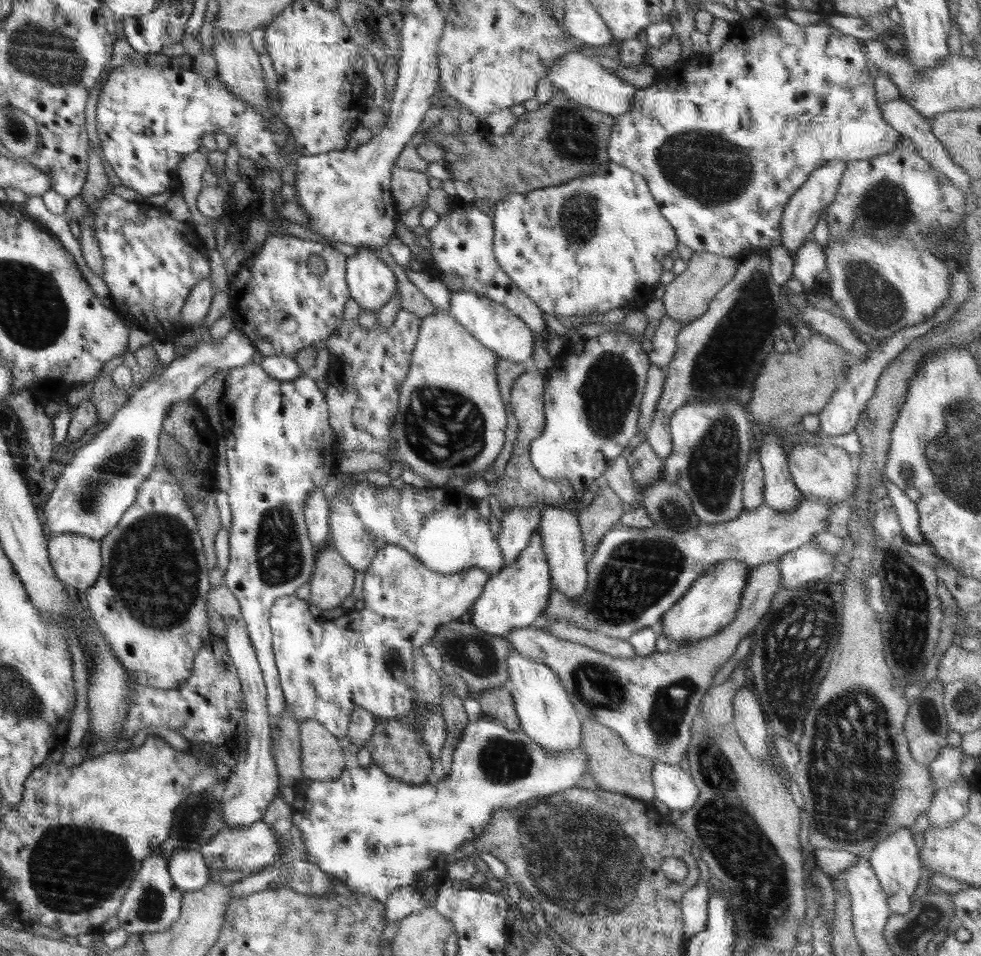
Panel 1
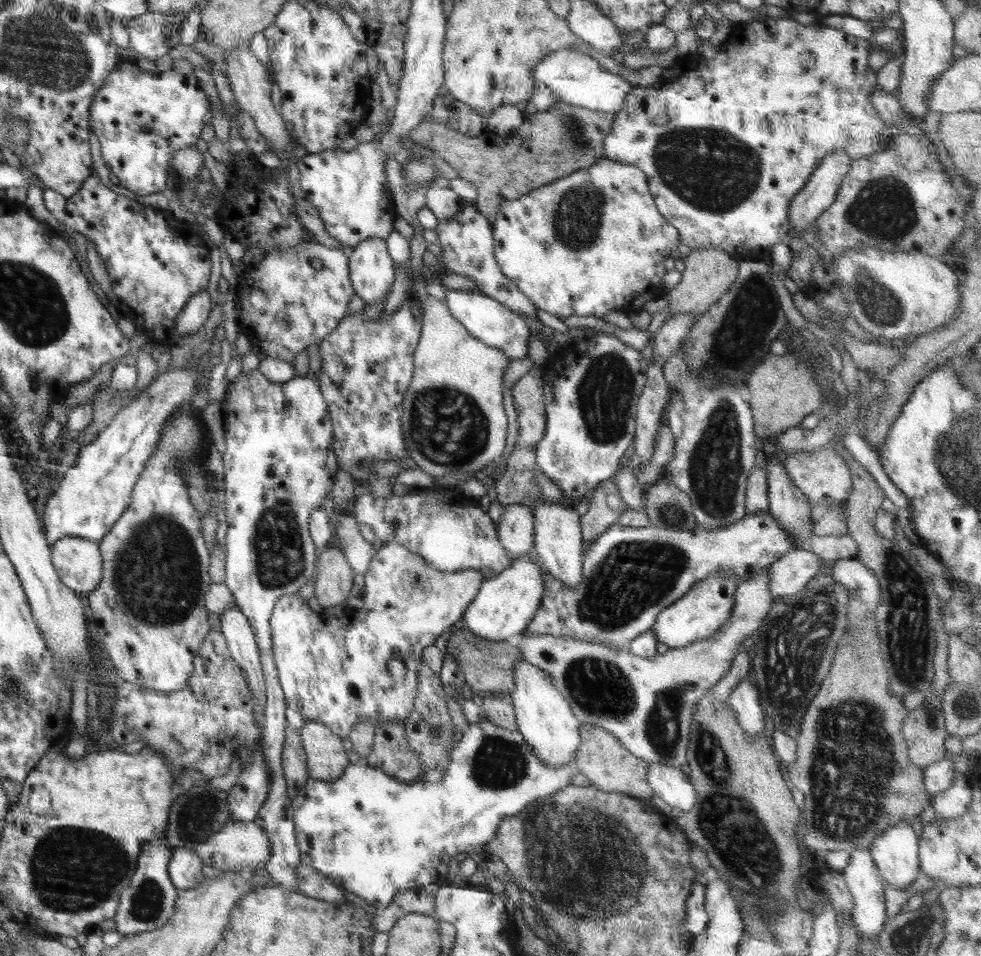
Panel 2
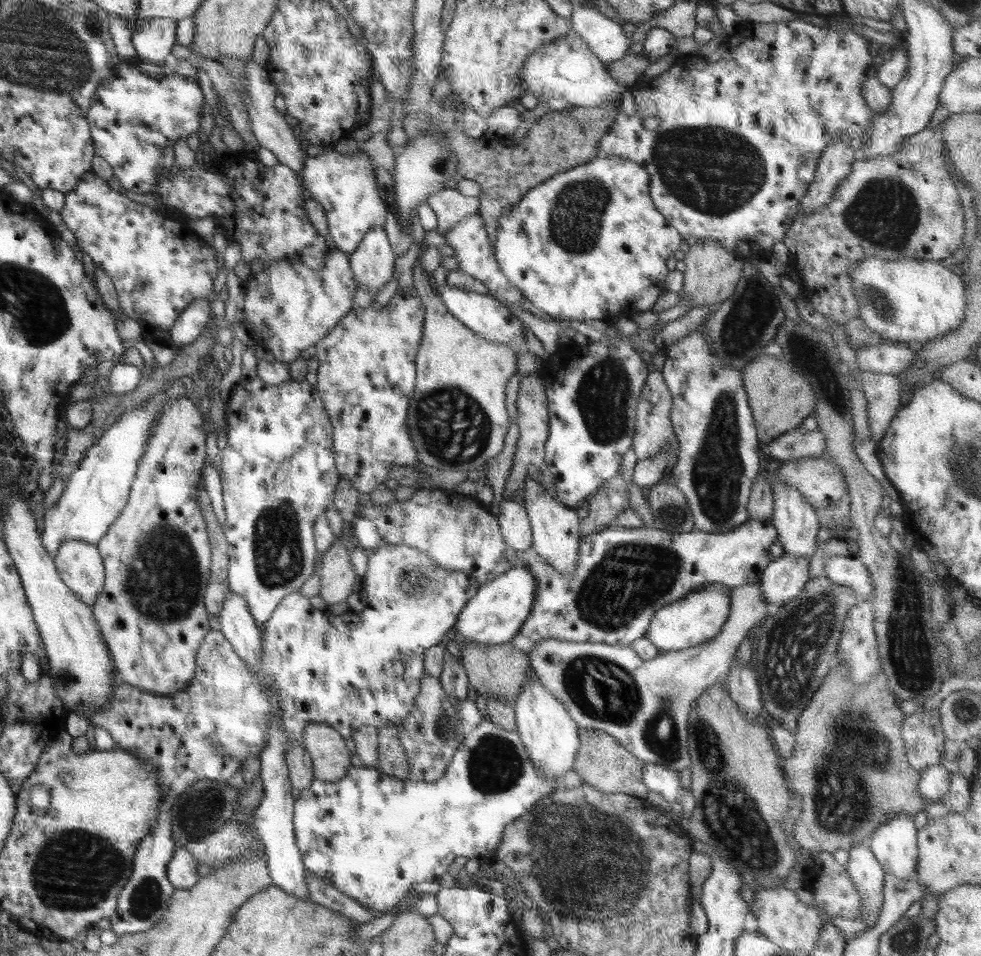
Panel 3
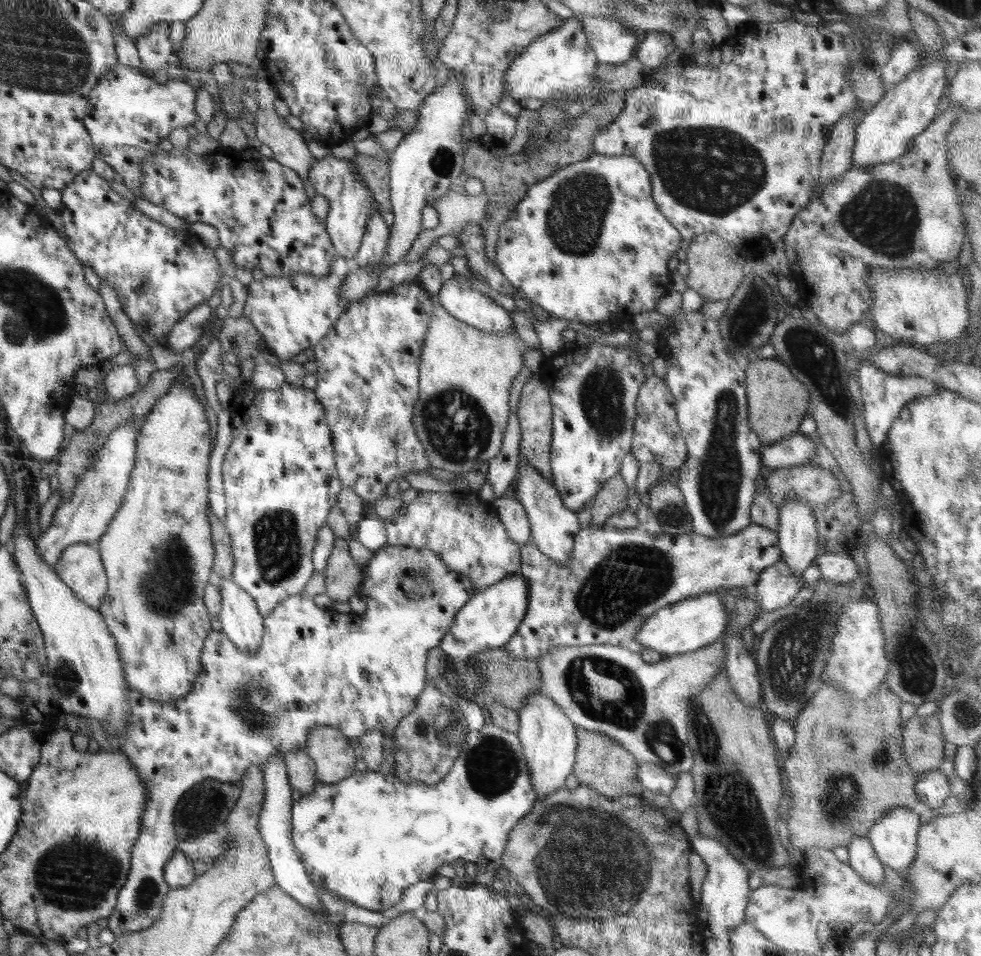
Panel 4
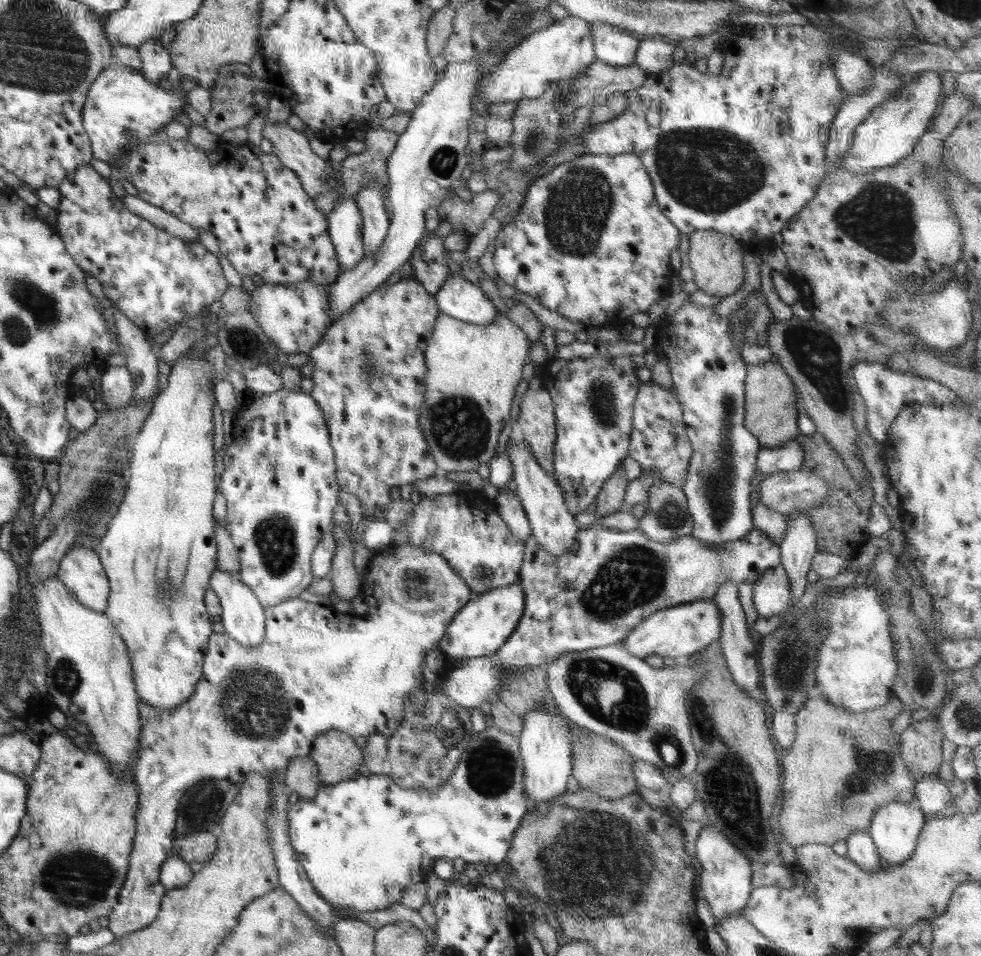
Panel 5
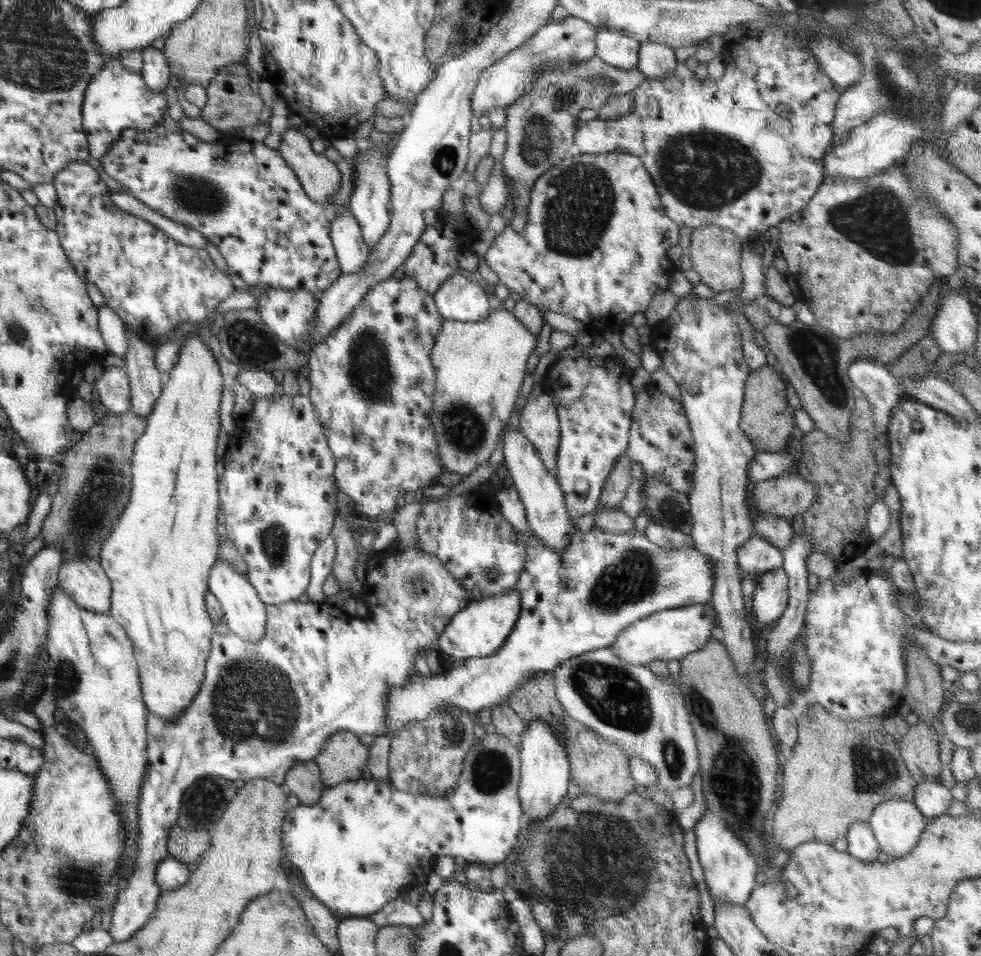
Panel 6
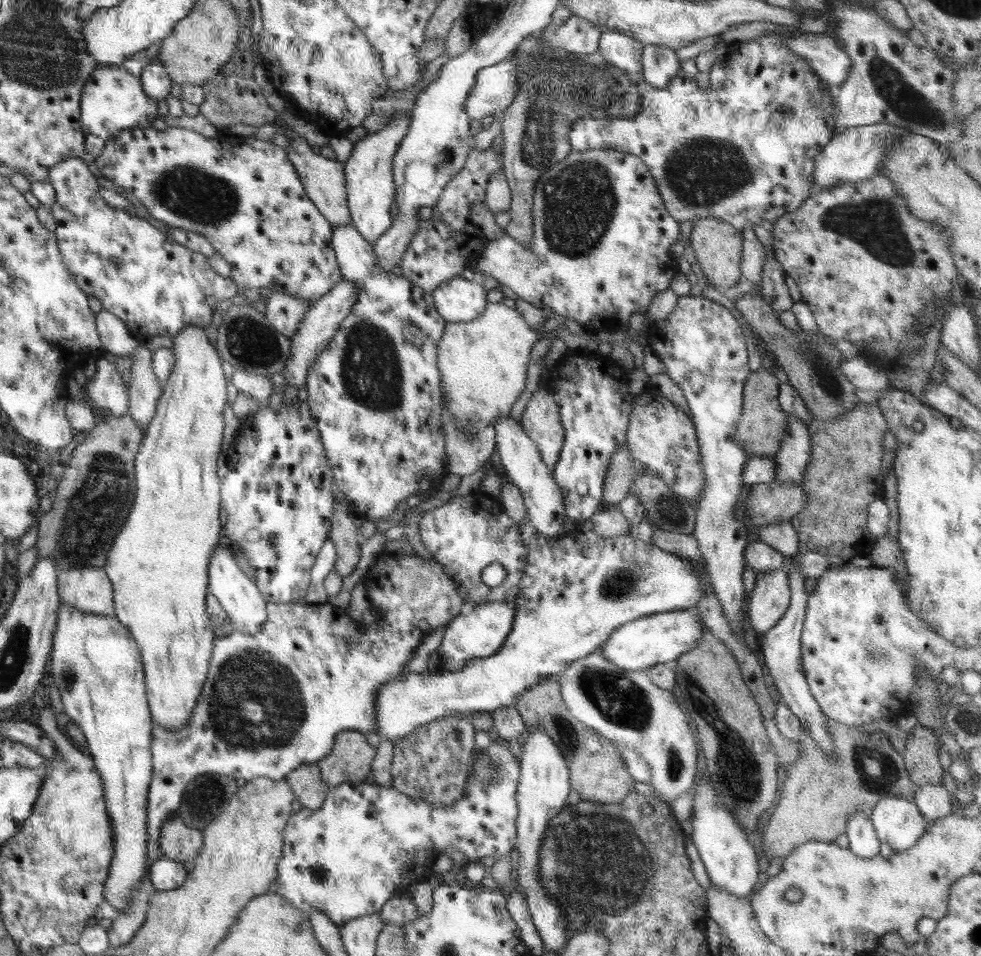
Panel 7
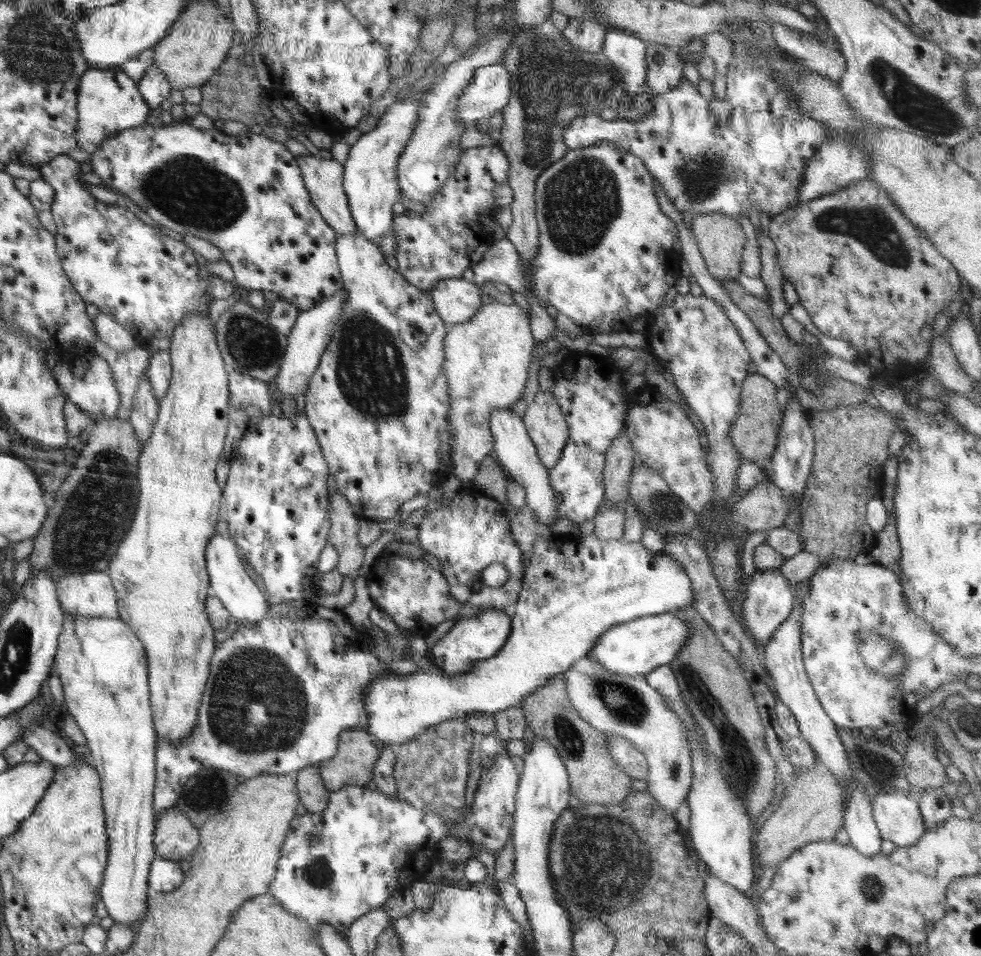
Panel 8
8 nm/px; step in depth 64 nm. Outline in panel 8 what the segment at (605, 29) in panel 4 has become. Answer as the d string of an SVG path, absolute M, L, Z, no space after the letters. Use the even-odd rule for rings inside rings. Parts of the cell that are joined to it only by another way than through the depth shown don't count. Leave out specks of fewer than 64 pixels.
M612 29L605 32L604 44L602 52L611 60L621 71L621 74L625 77L625 82L629 85L626 87L624 95L640 94L648 92L648 86L646 83L646 53L647 43L640 38L636 38L634 34L618 29Z

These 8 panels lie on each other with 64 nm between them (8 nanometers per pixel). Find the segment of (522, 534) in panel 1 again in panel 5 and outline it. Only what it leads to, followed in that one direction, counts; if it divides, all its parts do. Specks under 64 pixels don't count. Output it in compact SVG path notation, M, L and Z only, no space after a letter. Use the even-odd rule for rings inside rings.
M512 488L497 494L494 501L497 504L500 518L506 522L515 537L524 542L531 536L530 521L528 521L519 496L514 493Z

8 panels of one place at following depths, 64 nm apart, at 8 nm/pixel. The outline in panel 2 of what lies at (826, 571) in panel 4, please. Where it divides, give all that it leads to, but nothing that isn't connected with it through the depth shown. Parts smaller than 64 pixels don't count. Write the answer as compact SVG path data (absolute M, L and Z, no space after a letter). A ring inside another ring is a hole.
M858 557L832 562L831 576L855 593L861 601L874 610L879 603L880 589L876 575L866 568Z

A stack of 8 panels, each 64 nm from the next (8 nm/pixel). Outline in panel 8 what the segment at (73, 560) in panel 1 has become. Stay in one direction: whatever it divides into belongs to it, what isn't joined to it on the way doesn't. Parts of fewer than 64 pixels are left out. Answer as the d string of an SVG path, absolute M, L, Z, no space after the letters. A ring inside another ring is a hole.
M107 571L69 574L61 578L56 587L65 617L119 618L116 588Z

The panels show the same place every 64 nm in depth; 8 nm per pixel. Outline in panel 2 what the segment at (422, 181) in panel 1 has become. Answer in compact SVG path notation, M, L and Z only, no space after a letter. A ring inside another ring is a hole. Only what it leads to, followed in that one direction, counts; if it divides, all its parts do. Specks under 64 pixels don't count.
M390 153L385 160L385 174L387 177L388 191L391 193L391 202L395 205L397 214L408 221L414 229L414 237L410 240L411 262L416 280L412 280L416 293L424 305L423 327L421 337L413 354L414 371L412 381L404 395L402 403L401 427L403 441L406 445L407 456L412 458L420 469L430 474L433 478L443 477L450 472L463 472L472 475L488 464L493 464L498 459L506 444L508 421L504 407L502 406L504 369L511 360L503 353L503 350L484 344L475 336L472 336L465 326L450 315L447 306L440 300L436 300L426 292L426 282L423 280L424 264L422 257L427 252L423 238L423 226L418 222L417 212L425 206L425 196L428 186L413 186L407 188L403 179L403 167Z

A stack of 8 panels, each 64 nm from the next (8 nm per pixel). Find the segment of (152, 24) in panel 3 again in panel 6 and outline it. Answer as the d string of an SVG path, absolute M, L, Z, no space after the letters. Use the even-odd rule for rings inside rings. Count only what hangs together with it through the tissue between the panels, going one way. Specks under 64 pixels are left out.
M148 45L141 50L143 53L143 68L141 74L145 79L146 86L154 92L164 92L171 78L169 62L163 51L156 50Z

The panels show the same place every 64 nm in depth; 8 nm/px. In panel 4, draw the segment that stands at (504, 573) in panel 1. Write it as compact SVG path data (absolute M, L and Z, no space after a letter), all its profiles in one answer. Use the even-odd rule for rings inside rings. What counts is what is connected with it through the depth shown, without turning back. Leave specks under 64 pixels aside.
M519 571L509 574L500 582L488 585L484 590L476 590L469 601L456 612L454 622L440 641L439 647L461 666L479 652L505 646L516 634L516 629L526 614L528 603L529 583Z

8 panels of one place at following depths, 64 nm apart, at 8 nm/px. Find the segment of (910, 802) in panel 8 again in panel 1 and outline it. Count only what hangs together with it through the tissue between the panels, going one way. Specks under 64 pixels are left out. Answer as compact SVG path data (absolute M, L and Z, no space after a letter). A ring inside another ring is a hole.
M910 828L898 829L878 842L870 853L869 864L874 869L880 886L887 896L887 903L892 914L906 914L912 908L910 896L916 890L918 880L922 877L924 870L919 860L919 850L914 841L914 834Z

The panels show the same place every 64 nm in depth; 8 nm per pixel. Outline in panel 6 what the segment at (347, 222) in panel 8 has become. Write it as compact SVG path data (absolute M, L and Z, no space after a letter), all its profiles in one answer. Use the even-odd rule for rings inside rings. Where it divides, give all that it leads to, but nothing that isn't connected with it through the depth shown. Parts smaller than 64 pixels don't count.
M288 128L282 134L282 141L280 141L280 147L277 150L286 164L296 173L308 198L323 206L330 216L336 215L338 207L342 207L331 205L331 198L338 192L341 184L340 171L337 170L336 163L330 161L324 154L319 155L314 152L311 147L311 140L294 128Z

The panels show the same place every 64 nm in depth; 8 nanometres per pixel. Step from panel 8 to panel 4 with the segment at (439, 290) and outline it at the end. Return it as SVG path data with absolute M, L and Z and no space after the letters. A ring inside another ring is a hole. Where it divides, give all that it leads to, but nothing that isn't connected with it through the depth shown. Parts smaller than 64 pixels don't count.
M455 279L443 282L436 298L448 314L475 329L487 333L515 331L512 314L468 282Z

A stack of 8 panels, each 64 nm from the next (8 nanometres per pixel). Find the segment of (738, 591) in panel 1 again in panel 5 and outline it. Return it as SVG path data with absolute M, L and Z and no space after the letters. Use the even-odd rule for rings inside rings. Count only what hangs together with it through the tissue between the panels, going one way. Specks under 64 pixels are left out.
M703 598L659 610L640 621L620 642L626 650L638 658L658 654L667 661L675 661L686 655L699 653L716 645L721 633L721 614L713 598Z

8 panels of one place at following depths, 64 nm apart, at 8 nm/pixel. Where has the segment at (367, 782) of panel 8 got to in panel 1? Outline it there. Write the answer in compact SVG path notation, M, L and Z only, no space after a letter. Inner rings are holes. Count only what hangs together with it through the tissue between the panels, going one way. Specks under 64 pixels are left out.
M313 719L300 725L300 761L303 777L332 781L345 769L345 755L338 740Z

